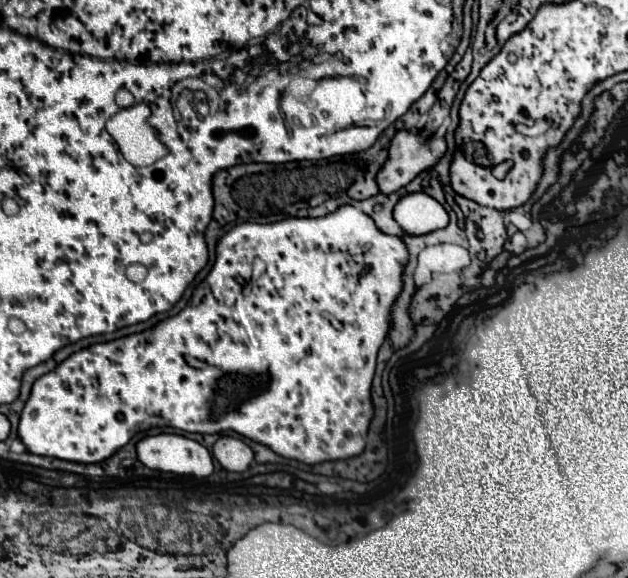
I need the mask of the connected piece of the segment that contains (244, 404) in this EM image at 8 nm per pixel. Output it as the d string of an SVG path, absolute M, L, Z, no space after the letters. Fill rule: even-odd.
M343 205L335 213L329 213L325 217L317 217L317 219L289 217L289 219L283 219L277 223L265 223L265 225L241 223L219 239L215 265L207 273L207 277L195 287L193 297L183 311L179 311L173 317L167 317L165 321L159 321L155 327L151 327L147 331L85 347L85 349L69 355L53 371L39 377L33 383L31 395L29 395L29 399L23 407L23 413L21 413L19 437L27 445L27 451L31 451L31 453L45 455L45 457L57 457L57 459L65 459L65 461L77 461L77 463L99 463L99 461L111 457L119 447L123 447L137 431L145 431L149 427L167 427L167 425L175 427L175 429L189 431L189 433L235 431L243 437L249 437L257 443L271 447L275 453L287 457L287 459L297 459L297 461L303 461L309 465L359 455L365 447L367 427L373 417L369 391L371 391L371 381L373 381L373 373L375 373L377 349L381 347L385 333L387 333L387 315L391 315L391 303L395 301L395 297L401 291L401 271L403 271L405 263L407 263L407 249L405 249L403 239L383 235L373 225L371 217L353 209L351 205ZM255 259L261 259L265 263L265 269L253 283L251 299L245 301L241 295L243 287L237 283L237 277L251 281ZM323 311L333 315L337 321L341 321L343 329L335 329L321 315ZM187 357L199 361L203 367L199 367L199 363L187 363Z

